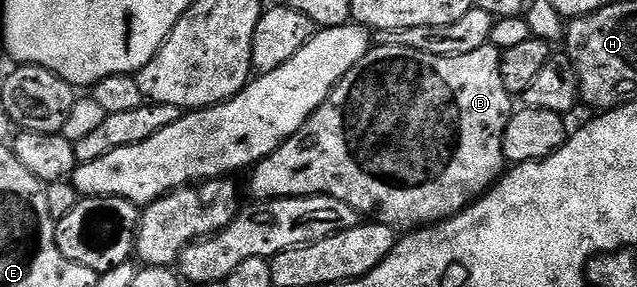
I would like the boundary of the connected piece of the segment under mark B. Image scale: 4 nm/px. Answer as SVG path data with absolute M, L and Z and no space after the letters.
M375 45L360 60L360 64L356 64L356 68L352 68L348 76L340 80L340 84L336 84L328 100L324 100L324 104L316 108L310 119L290 139L280 144L276 152L272 152L249 171L250 190L255 194L253 197L258 200L269 200L311 198L323 194L329 198L344 200L344 204L348 204L348 208L352 208L360 216L375 222L383 222L396 232L413 232L454 218L467 206L473 206L502 177L508 166L504 156L504 132L508 128L510 117L516 113L516 105L514 106L515 99L508 92L508 88L504 88L504 80L500 77L501 59L502 51L491 45L476 48L476 52L468 52L468 56L440 56L428 52L416 52L412 48L403 46Z

